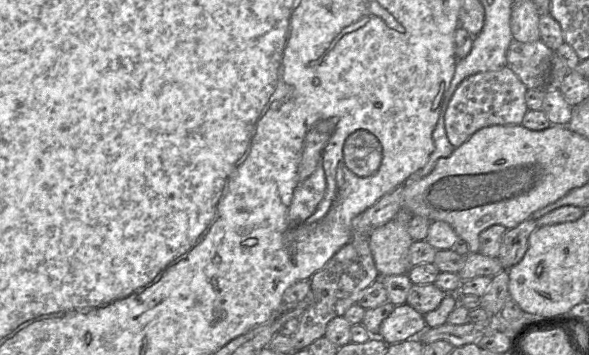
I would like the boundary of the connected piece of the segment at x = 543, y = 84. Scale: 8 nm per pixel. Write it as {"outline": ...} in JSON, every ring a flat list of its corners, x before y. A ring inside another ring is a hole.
{"outline":[[513,39,507,50,506,66,527,89,545,89,549,83,553,53,540,39,534,42]]}

